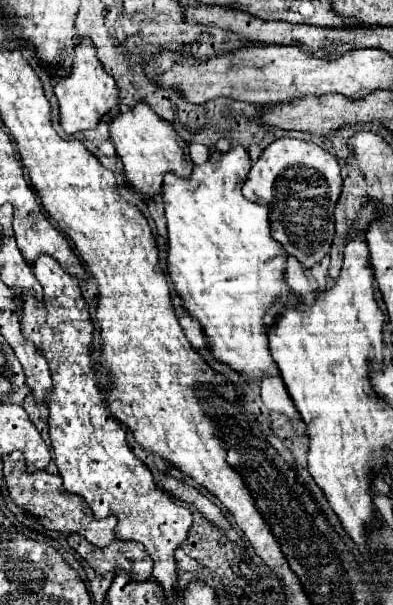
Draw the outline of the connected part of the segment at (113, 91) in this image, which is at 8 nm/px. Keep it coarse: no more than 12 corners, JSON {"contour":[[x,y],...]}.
{"contour":[[86,39],[54,93],[68,135],[94,129],[118,87]]}

